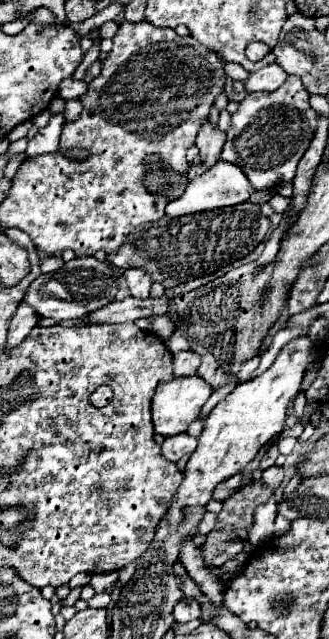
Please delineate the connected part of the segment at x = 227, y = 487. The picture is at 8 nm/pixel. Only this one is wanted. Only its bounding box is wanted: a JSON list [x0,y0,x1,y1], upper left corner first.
[213,474,241,502]

